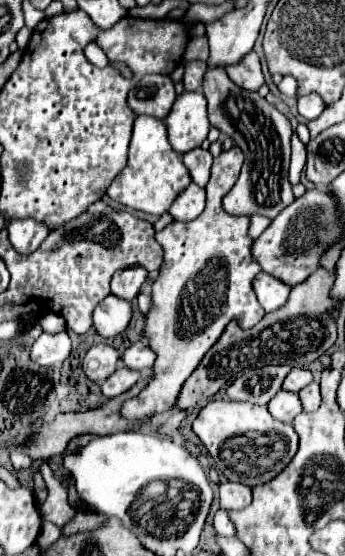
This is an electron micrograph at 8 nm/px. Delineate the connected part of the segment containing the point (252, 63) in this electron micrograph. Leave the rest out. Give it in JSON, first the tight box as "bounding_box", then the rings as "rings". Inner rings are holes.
{"bounding_box":[226,50,264,90],"rings":[[[252,50],[248,52],[236,66],[226,66],[228,76],[232,78],[234,84],[238,84],[244,90],[258,90],[264,84],[264,74],[260,68],[260,58],[258,54]]]}

